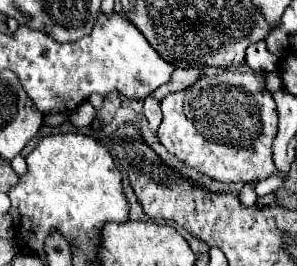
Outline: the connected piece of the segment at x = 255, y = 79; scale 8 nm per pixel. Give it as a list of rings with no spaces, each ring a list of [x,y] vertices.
[[[222,71],[216,75],[202,75],[200,83],[194,83],[186,91],[176,91],[166,95],[162,99],[162,113],[164,113],[164,119],[158,127],[160,143],[172,155],[176,155],[186,165],[196,167],[200,173],[226,183],[232,183],[232,181],[246,183],[252,179],[262,181],[276,171],[272,163],[270,147],[278,131],[278,113],[276,113],[276,103],[272,99],[272,93],[264,89],[260,73]]]

